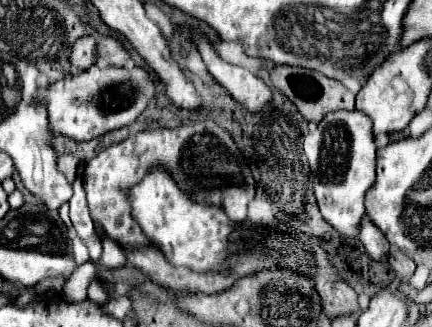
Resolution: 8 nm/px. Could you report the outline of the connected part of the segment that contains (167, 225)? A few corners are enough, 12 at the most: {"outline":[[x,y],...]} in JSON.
{"outline":[[170,174],[130,188],[134,218],[174,266],[226,270],[236,224]]}

